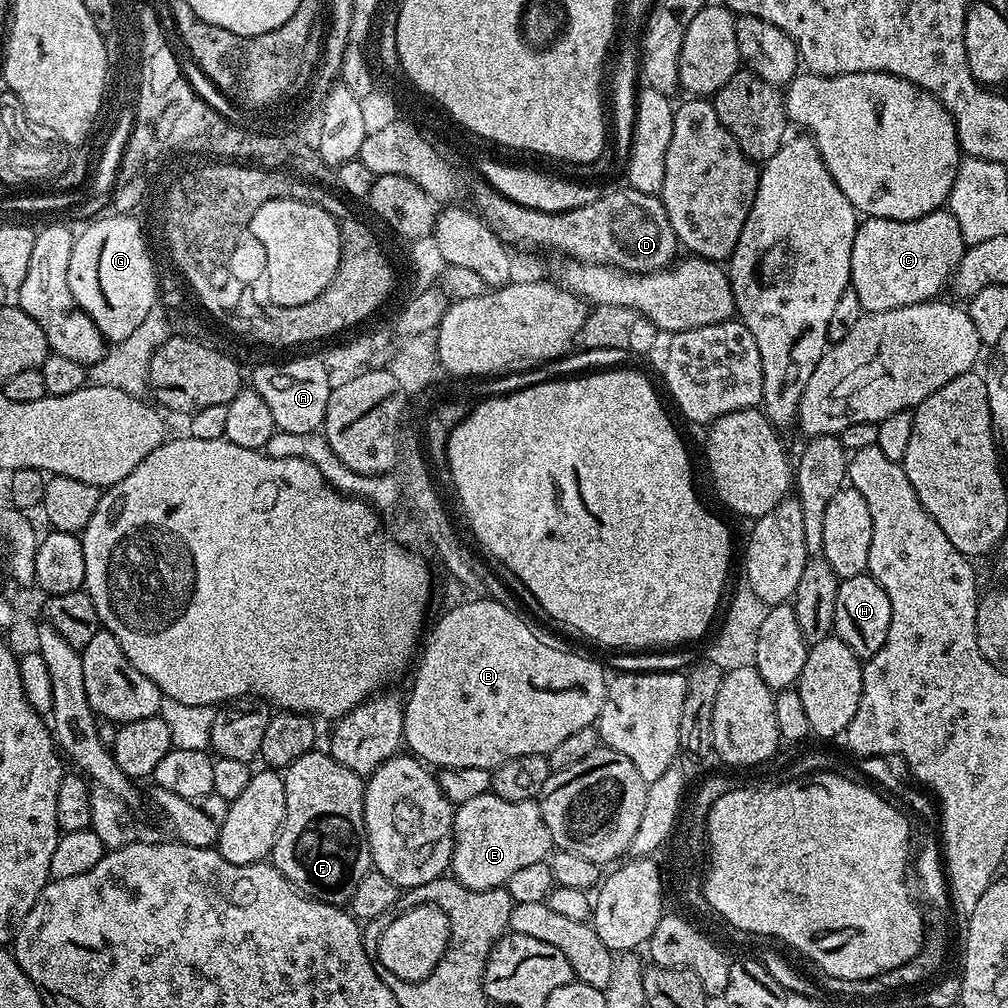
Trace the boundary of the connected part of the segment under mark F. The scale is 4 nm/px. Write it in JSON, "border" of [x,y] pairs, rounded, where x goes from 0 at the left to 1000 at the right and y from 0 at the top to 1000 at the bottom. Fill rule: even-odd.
{"border":[[[321,744],[292,752],[280,769],[284,780],[284,808],[270,840],[268,856],[296,884],[311,893],[344,898],[351,879],[359,875],[364,865],[370,864],[361,818],[362,775]]]}

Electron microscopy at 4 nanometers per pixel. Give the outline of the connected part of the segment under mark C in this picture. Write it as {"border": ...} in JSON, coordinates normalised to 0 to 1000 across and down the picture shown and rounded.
{"border":[[[930,208],[910,218],[862,214],[854,217],[849,224],[847,244],[843,248],[843,288],[851,292],[851,300],[857,310],[887,308],[930,297],[948,271],[950,260],[956,255],[957,245],[954,228],[950,228],[946,212],[939,208]]]}

